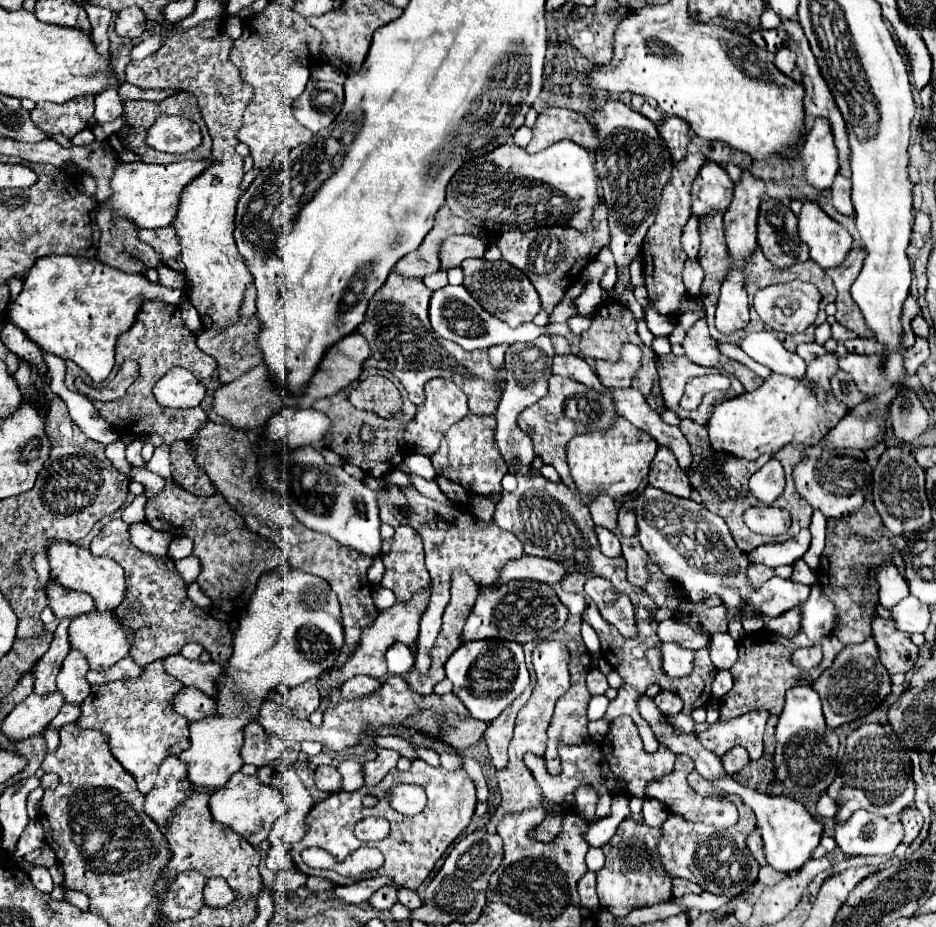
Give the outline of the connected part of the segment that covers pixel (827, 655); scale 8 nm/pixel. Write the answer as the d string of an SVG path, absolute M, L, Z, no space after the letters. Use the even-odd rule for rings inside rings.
M830 635L830 639L822 639L822 647L824 647L824 659L822 659L822 663L818 665L818 669L816 669L816 675L820 675L824 669L828 669L830 665L832 665L832 657L836 657L840 651L842 651L842 647L844 647L844 643L840 643L834 635Z

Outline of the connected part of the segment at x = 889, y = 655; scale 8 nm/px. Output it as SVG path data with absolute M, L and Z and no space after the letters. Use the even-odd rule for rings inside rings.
M874 617L874 621L872 621L872 637L878 643L880 659L886 665L890 675L906 673L916 665L918 647L910 641L908 633L898 631L894 627L894 621Z

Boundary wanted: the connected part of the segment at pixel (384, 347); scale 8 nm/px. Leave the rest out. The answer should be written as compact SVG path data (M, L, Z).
M396 269L390 273L386 283L370 299L366 321L356 329L356 333L360 331L370 345L370 357L362 363L362 367L390 371L404 385L408 399L414 405L422 403L422 385L434 377L442 377L454 381L468 395L468 407L474 415L494 413L500 399L500 391L496 389L500 371L488 361L486 349L464 351L458 343L434 333L428 321L430 295L432 291L422 279L406 279L404 275L398 275Z

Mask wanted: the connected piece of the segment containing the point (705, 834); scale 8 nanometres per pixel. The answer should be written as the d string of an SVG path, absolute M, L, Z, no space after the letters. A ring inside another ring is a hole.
M730 797L730 801L736 803L740 811L738 823L730 829L716 829L700 823L690 823L680 815L668 813L668 819L662 825L664 835L658 849L660 849L662 865L670 877L690 879L698 883L704 891L714 895L726 895L726 897L736 897L748 891L756 883L760 865L746 847L746 837L750 835L750 831L756 829L754 811L750 811L750 807L746 807L738 797Z

